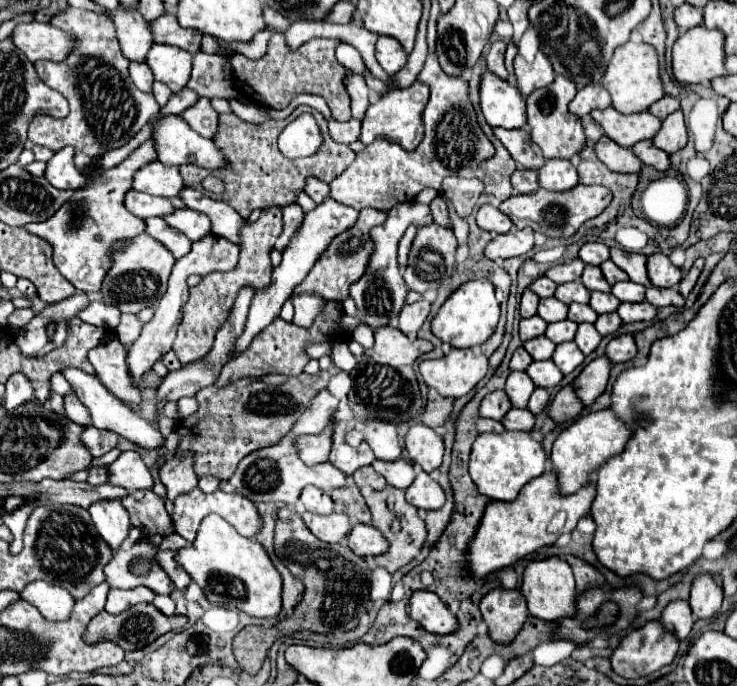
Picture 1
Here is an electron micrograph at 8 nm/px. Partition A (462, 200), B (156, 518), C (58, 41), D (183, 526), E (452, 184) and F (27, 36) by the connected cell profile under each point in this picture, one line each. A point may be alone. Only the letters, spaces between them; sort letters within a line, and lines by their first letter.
A E
B
C F
D

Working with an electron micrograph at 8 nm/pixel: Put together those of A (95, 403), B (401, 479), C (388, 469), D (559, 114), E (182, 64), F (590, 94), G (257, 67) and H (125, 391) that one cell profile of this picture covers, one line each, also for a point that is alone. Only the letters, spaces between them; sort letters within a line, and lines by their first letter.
A
B C
D
E
F
G
H

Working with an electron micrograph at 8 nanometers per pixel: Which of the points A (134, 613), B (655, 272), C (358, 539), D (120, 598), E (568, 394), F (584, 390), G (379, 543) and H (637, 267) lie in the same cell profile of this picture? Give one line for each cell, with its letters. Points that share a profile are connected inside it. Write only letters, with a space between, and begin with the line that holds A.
A
B
C G
D
E
F
H

